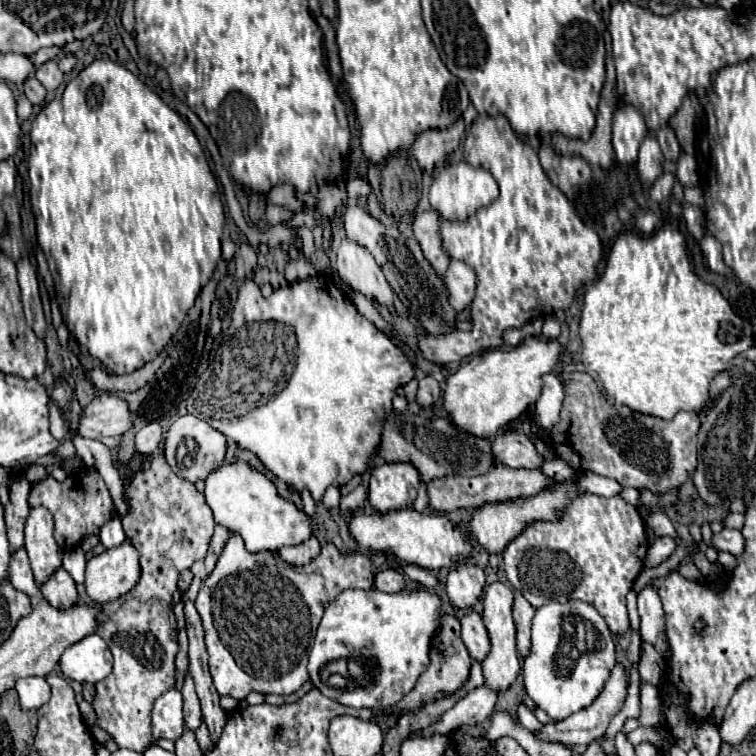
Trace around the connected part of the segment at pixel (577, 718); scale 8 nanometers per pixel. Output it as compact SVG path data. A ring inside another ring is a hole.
M615 663L615 667L613 667L613 671L611 671L611 675L609 675L609 679L607 679L601 695L587 709L581 709L575 715L569 715L567 719L557 721L555 725L547 723L543 727L543 731L537 733L537 737L545 739L545 741L551 741L551 743L593 743L593 741L597 741L605 733L609 721L619 713L619 709L625 703L625 697L627 697L625 667L621 663Z

